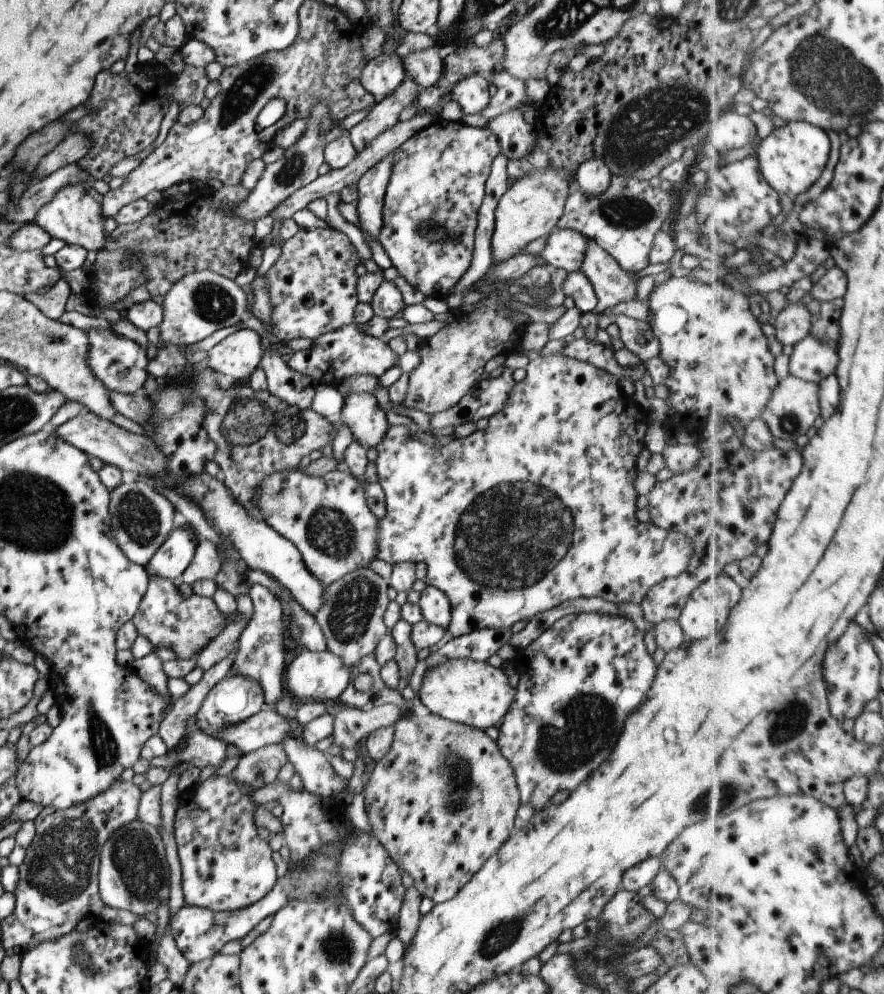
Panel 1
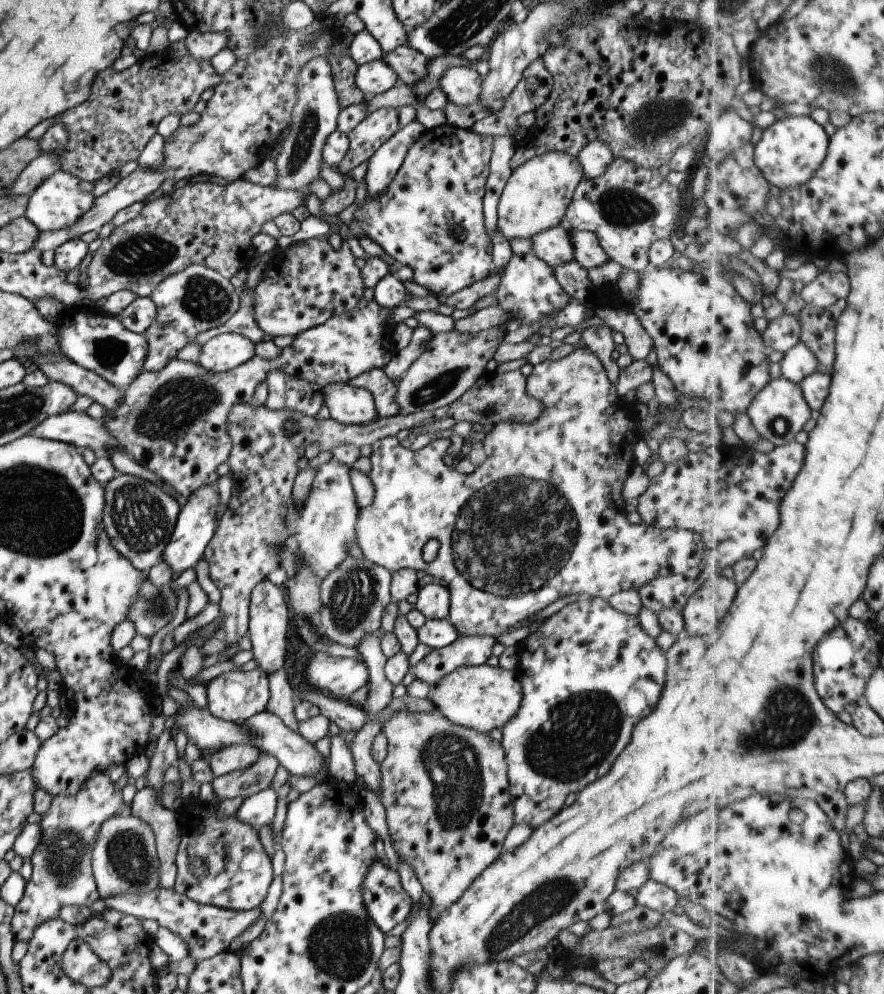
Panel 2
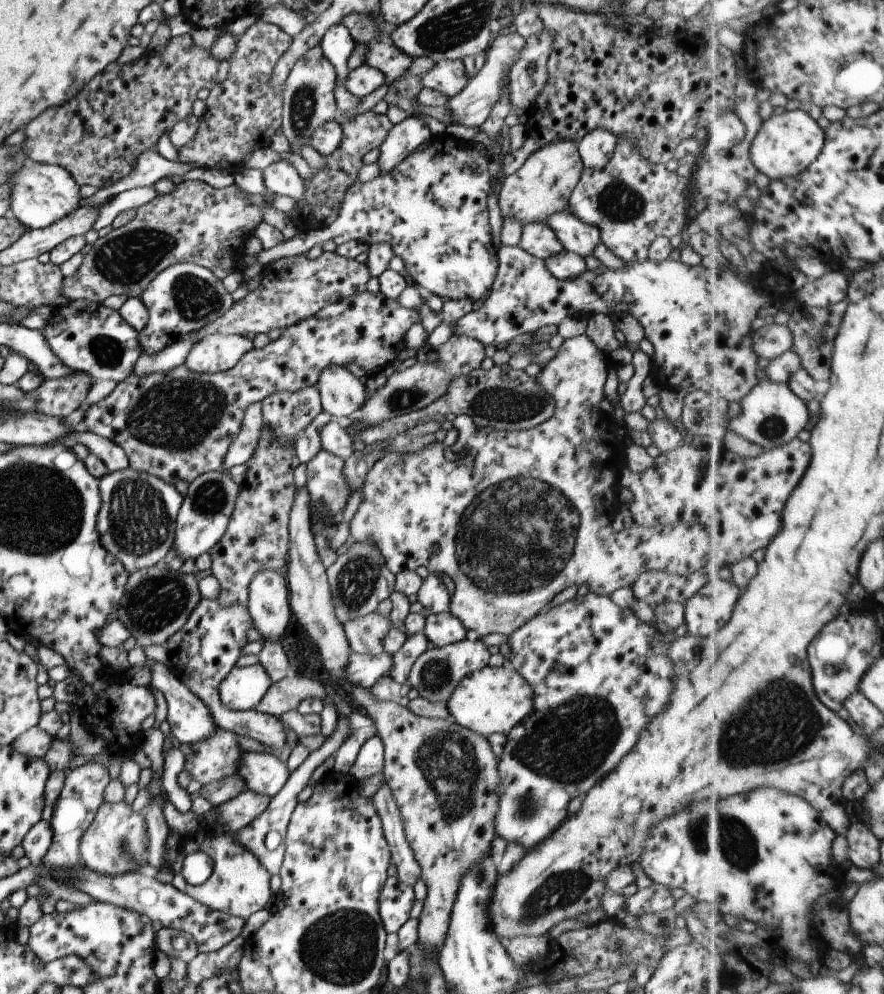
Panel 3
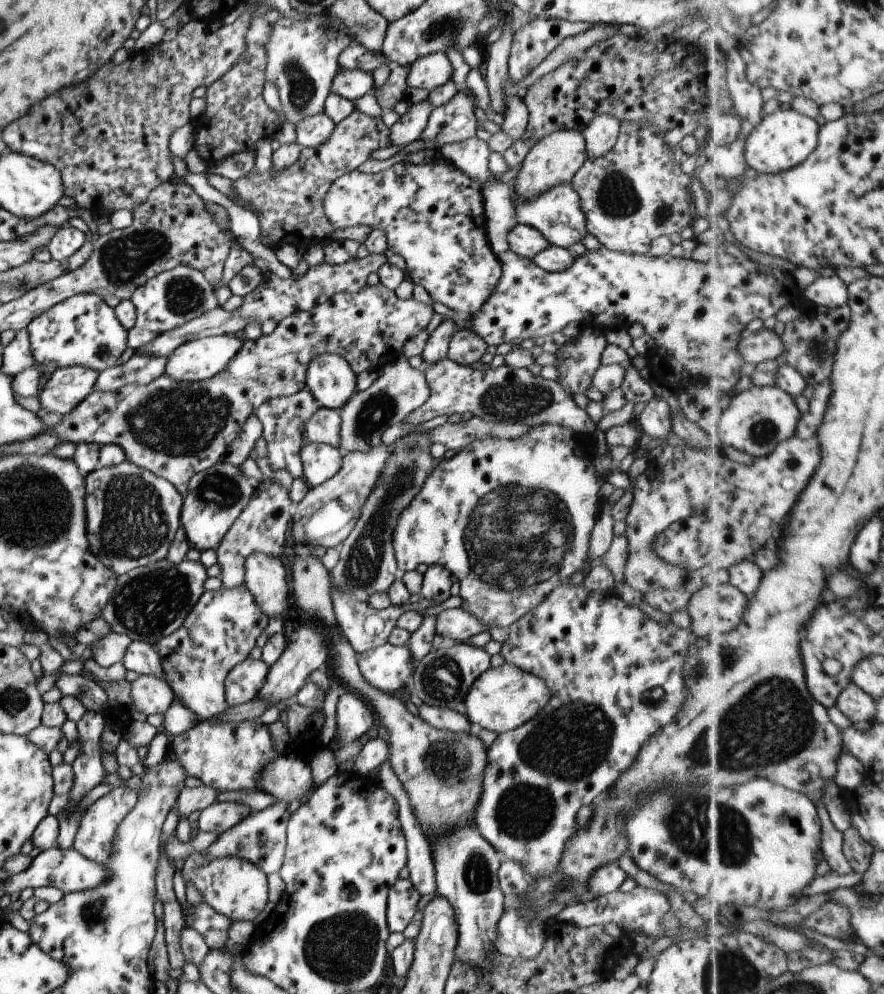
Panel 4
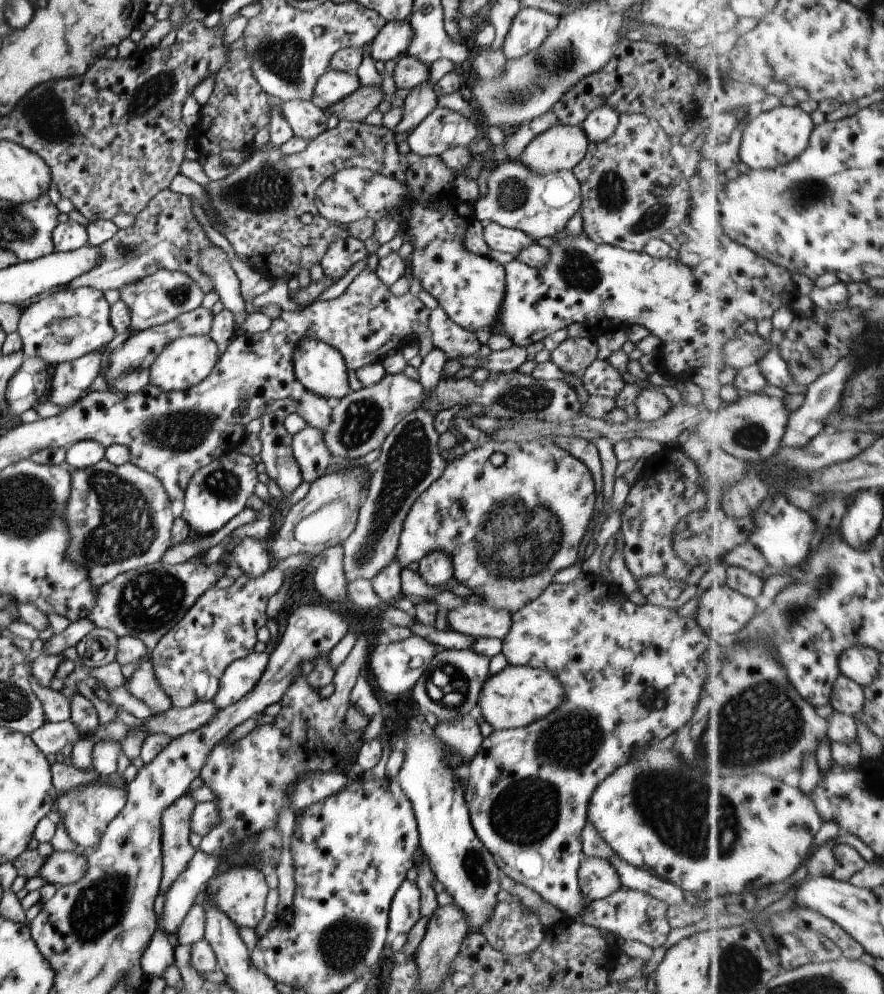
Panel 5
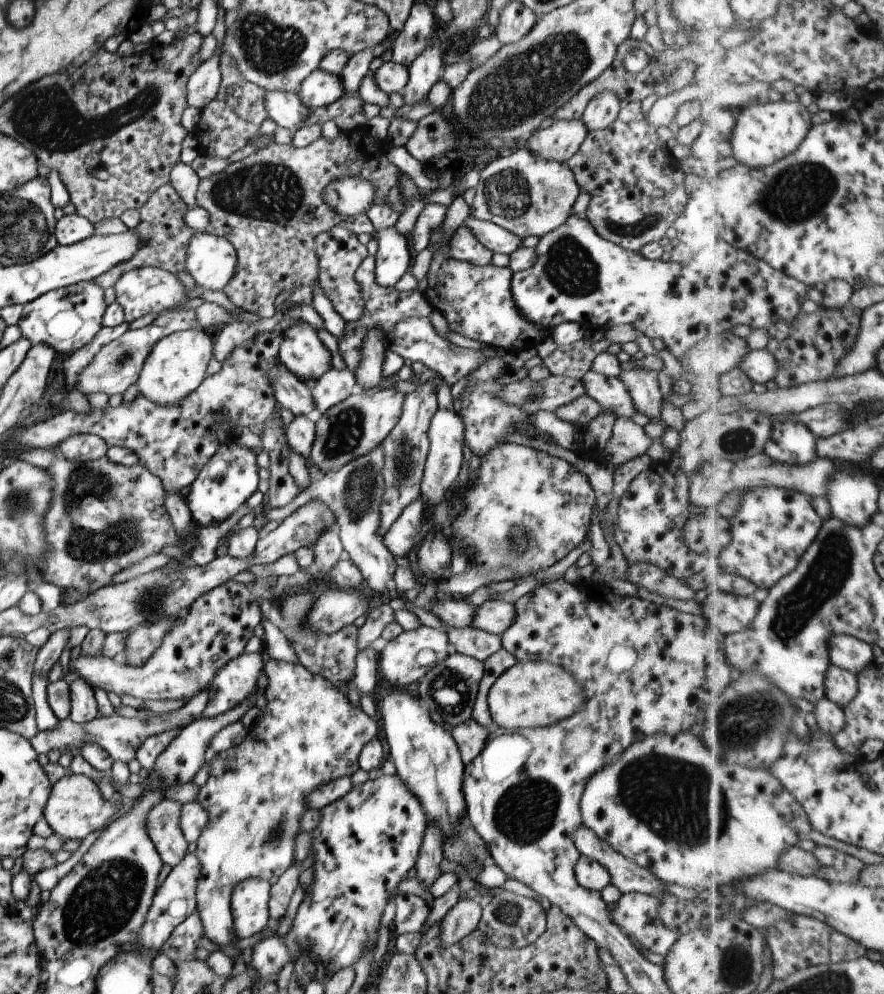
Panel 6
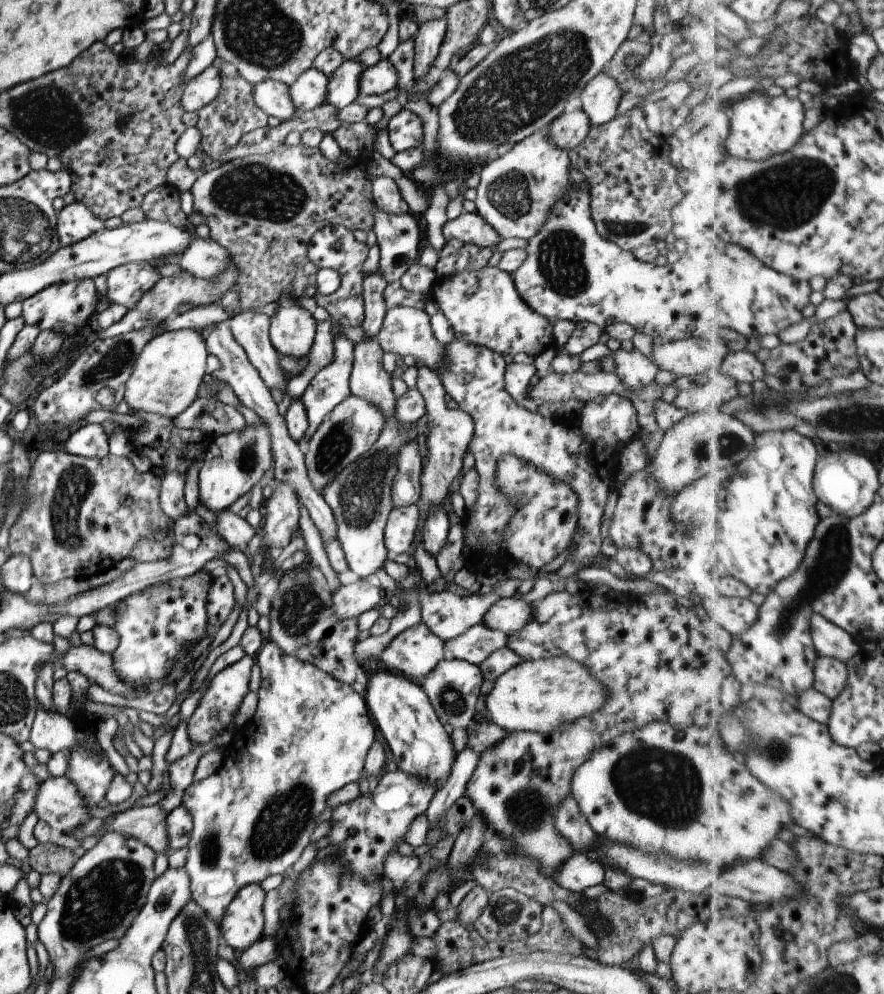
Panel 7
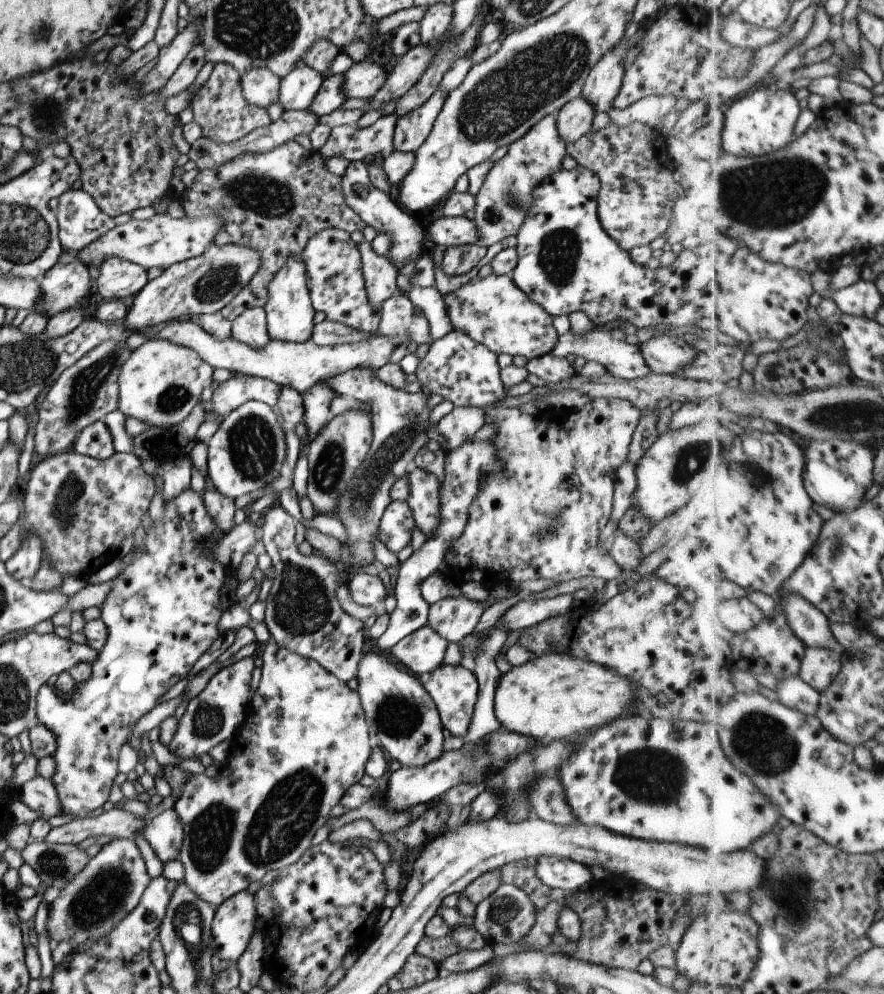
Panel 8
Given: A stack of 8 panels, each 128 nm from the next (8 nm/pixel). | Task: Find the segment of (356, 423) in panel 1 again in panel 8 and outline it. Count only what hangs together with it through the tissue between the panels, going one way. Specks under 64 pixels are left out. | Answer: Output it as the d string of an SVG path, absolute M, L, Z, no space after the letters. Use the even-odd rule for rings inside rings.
M290 256L268 287L268 304L264 306L267 331L272 340L306 342L312 336L315 310L311 303L309 276L301 256Z

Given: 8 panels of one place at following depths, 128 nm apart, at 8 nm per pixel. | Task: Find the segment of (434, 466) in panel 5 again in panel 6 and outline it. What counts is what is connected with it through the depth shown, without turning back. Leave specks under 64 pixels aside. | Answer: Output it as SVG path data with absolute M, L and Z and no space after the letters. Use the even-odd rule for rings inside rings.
M432 379L427 380L406 395L398 424L382 441L380 448L384 452L384 468L380 476L384 481L384 490L382 504L380 504L380 530L378 530L382 538L390 530L390 526L398 520L398 516L406 506L420 498L420 488L422 488L420 484L422 484L424 467L430 450L428 428L430 428L432 416L438 412L438 409L436 388L432 384Z

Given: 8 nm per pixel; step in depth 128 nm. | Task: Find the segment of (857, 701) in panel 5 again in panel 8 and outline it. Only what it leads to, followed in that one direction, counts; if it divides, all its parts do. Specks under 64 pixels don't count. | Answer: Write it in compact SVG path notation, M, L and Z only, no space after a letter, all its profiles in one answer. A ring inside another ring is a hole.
M808 647L802 664L802 678L816 690L826 692L842 672L842 653L827 648Z

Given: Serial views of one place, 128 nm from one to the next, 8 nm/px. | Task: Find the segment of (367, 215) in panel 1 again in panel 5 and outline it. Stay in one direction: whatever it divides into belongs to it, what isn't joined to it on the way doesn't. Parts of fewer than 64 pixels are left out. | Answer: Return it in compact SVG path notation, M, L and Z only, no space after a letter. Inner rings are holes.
M428 82L411 89L403 105L402 118L394 128L396 135L410 134L438 106L437 94Z

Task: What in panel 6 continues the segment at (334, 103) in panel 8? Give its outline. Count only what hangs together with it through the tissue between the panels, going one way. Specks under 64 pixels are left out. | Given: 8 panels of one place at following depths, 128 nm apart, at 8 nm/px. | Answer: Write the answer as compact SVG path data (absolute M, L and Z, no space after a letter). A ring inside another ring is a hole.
M391 33L388 38L384 38L384 42L351 55L348 64L344 66L344 70L339 74L340 78L342 78L344 93L352 92L352 94L356 94L356 92L359 92L360 82L364 80L364 76L370 71L370 63L374 58L383 56L388 49L392 50L395 37L396 34Z

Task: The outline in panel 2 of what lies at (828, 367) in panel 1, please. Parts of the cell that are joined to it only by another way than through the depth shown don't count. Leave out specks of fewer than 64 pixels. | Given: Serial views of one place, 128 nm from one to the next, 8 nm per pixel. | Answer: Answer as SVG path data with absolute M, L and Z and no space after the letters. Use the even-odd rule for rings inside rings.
M803 341L785 353L782 366L784 366L784 377L798 384L808 380L812 374L818 373L820 368L818 354L814 354L814 350Z

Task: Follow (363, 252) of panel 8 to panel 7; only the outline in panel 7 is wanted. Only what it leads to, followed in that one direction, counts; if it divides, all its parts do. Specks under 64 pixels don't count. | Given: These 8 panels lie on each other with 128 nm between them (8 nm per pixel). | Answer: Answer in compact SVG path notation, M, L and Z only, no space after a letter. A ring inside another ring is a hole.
M376 271L363 280L363 301L365 317L361 324L364 340L353 345L353 365L350 373L351 394L372 402L384 416L384 428L380 438L363 454L359 461L350 464L322 490L322 496L332 509L337 524L337 539L342 546L349 569L366 579L376 570L384 568L389 559L384 542L384 531L392 508L391 488L394 482L396 456L404 444L417 440L419 425L398 428L396 420L396 396L392 393L392 378L382 365L384 351L378 340L378 332L384 325L387 313L384 304L384 289L388 286L386 278Z

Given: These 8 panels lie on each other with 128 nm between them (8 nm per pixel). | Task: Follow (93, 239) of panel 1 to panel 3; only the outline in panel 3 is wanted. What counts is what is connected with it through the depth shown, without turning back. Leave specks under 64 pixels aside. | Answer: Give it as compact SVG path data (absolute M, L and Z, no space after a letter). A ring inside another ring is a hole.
M31 162L12 174L10 192L10 213L18 218L27 229L43 229L52 226L54 222L66 218L70 212L80 208L82 197L80 186L72 175L61 166L46 163Z

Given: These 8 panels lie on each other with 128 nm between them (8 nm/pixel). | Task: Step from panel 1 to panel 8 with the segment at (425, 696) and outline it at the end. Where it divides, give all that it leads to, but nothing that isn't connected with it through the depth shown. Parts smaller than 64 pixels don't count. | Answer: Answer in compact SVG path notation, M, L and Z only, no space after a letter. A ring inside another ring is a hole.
M548 653L534 657L522 666L512 667L499 678L494 696L494 710L498 722L510 733L532 737L536 741L564 740L576 732L584 733L602 727L628 708L634 702L634 684L629 678L622 678L610 668L586 662L575 656L559 653Z

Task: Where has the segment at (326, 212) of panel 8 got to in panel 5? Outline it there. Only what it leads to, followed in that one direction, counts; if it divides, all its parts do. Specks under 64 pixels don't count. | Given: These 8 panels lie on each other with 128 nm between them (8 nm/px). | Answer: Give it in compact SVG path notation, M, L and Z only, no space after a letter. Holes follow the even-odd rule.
M342 120L332 129L326 129L318 138L314 138L302 152L284 156L280 147L270 149L263 148L252 154L246 162L240 164L240 168L226 178L210 181L206 186L206 194L210 198L210 216L218 222L224 222L224 236L232 244L234 254L246 262L250 268L259 271L266 280L273 284L280 276L293 278L305 268L310 271L310 266L316 266L326 254L330 244L341 239L341 235L352 234L360 240L367 240L372 236L374 228L370 230L350 230L350 226L342 226L324 218L315 204L315 194L319 186L336 172L352 167L362 167L374 172L380 172L384 176L390 176L400 180L404 186L408 186L408 194L404 202L400 202L402 208L410 208L414 204L422 204L428 200L436 200L438 196L451 193L455 174L446 166L441 156L420 156L416 152L400 154L397 149L395 132L384 125L369 125L364 120ZM310 213L313 221L303 224L300 217Z

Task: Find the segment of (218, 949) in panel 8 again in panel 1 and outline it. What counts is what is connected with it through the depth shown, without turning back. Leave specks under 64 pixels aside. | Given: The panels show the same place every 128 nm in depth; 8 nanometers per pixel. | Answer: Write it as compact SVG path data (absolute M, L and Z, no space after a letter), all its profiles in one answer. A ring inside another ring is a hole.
M214 774L209 776L204 782L198 784L194 789L189 789L188 791L179 793L179 807L176 810L174 819L174 836L180 861L182 892L186 905L205 908L206 910L211 910L211 912L237 911L252 906L255 902L262 900L262 898L274 888L278 878L276 864L272 860L273 851L272 848L270 848L270 844L268 844L269 840L261 838L256 831L257 826L254 822L254 812L256 812L258 805L250 799L250 796L253 793L254 790L250 788L250 786L234 782L234 780L230 778L230 775L216 776Z

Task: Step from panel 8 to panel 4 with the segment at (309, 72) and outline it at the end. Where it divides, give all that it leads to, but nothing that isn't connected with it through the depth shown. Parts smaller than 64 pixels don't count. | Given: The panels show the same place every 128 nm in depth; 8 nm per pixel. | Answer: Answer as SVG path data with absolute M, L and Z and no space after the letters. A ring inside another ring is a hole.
M343 69L332 80L330 92L334 92L334 94L338 94L338 96L354 103L356 98L369 94L374 89L374 76L372 73L358 69Z

